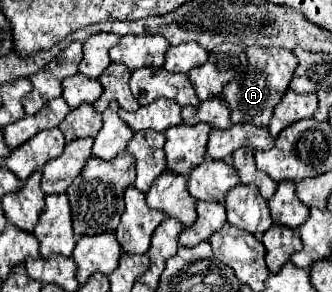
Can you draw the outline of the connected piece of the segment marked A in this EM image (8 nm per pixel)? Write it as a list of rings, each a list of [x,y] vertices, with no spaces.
[[[249,47],[245,51],[249,57],[249,69],[245,75],[227,83],[227,87],[223,89],[223,97],[229,103],[233,123],[251,123],[255,127],[267,127],[273,117],[275,105],[289,89],[289,81],[299,63],[293,51],[287,51],[283,47]]]

